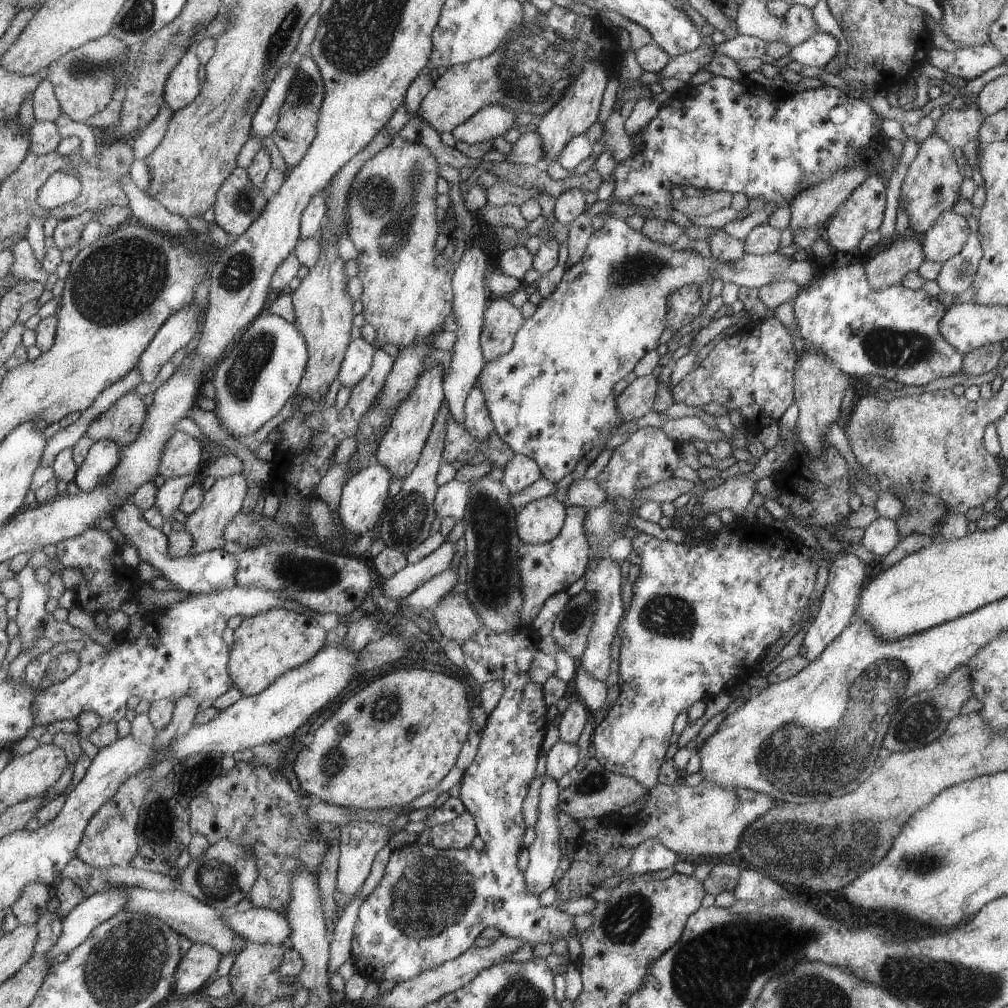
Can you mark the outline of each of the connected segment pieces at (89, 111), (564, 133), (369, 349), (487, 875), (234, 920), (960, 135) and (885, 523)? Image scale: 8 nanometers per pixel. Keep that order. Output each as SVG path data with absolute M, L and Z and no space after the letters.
M106 35L96 40L85 42L84 45L79 46L77 49L69 50L68 54L64 54L57 61L54 61L50 65L50 74L48 74L47 79L54 86L56 98L61 106L61 112L66 114L74 122L79 123L85 123L94 114L101 113L109 105L109 102L113 100L112 92L114 92L114 88L117 86L116 82L121 84L118 80L116 68L126 60L126 54L128 54L129 48L122 40Z
M592 61L586 62L578 74L578 78L574 78L574 82L568 85L566 92L562 94L562 100L544 117L537 120L537 131L542 138L542 148L544 148L543 165L560 158L562 150L566 144L574 138L585 134L586 130L598 120L600 114L600 102L602 102L602 94L605 94L606 84L608 84L608 74L602 68L601 64L594 64Z
M355 338L345 353L338 380L344 388L354 388L368 374L375 350L365 339Z
M482 625L482 628L478 630L478 634L474 634L474 638L470 638L470 642L466 642L464 646L461 646L465 656L466 671L470 673L470 676L472 676L474 680L483 683L496 681L504 684L504 693L501 700L498 701L496 708L488 714L486 726L479 732L480 743L477 754L472 764L463 774L460 782L460 795L458 796L460 802L464 804L465 810L474 818L477 834L480 835L485 846L482 851L476 850L472 846L463 849L438 850L438 848L434 848L432 845L415 842L392 851L380 884L378 884L374 889L374 892L372 892L370 896L366 896L364 902L360 904L358 920L356 926L354 926L351 958L357 973L360 974L360 976L365 976L370 981L376 981L378 983L383 980L394 980L394 982L401 983L405 980L416 978L419 974L424 973L425 970L434 970L434 968L442 966L444 962L460 957L462 953L465 953L474 946L474 940L480 936L482 930L490 926L498 928L504 936L520 938L523 942L527 942L532 946L538 943L550 943L553 945L556 944L558 940L568 940L572 932L576 932L577 935L580 933L576 929L576 926L574 926L574 916L558 910L554 905L542 906L542 904L540 904L539 896L530 894L530 891L526 888L526 882L524 882L525 876L522 876L522 872L520 872L518 866L516 866L516 858L518 858L518 852L520 852L520 848L522 848L522 836L524 836L524 830L527 829L527 826L524 826L524 820L522 820L522 802L524 802L524 799L528 794L530 782L532 782L534 776L536 776L536 762L538 762L538 756L540 756L540 744L542 744L544 730L546 730L546 724L538 724L540 720L544 722L544 716L546 716L546 704L544 704L542 686L540 686L540 684L534 684L534 682L528 678L530 668L533 666L534 656L539 650L539 640L539 634L536 634L528 625L516 626L514 630L503 632L492 632L492 630L488 630L486 626Z
M236 907L225 908L222 920L250 943L282 946L288 944L290 938L285 915L270 909L252 907L247 912L240 912Z
M969 98L965 106L950 109L936 120L934 135L945 140L950 148L963 148L978 136L985 116L980 112L975 100Z
M879 517L864 529L864 538L861 542L874 556L886 556L900 544L901 540L896 521Z

